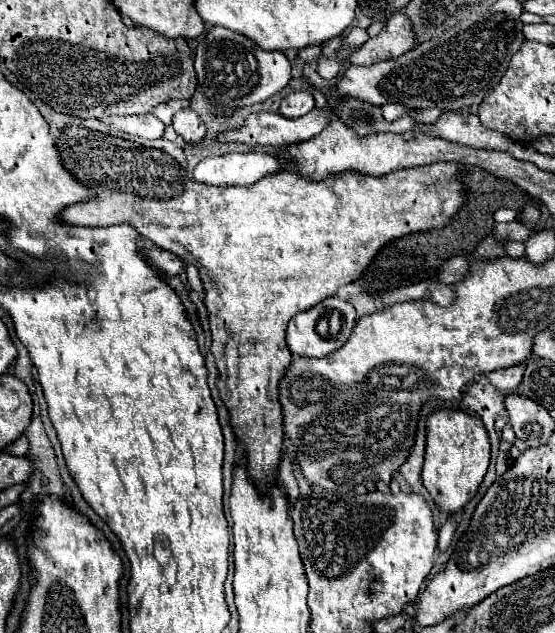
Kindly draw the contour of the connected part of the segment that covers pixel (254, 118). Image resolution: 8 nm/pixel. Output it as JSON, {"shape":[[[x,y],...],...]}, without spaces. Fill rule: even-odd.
{"shape":[[[313,108],[309,114],[301,116],[301,118],[285,118],[281,114],[269,114],[269,112],[257,112],[257,114],[249,114],[243,122],[243,126],[239,128],[231,128],[231,130],[223,130],[217,134],[215,142],[217,144],[245,144],[245,146],[285,146],[285,144],[295,144],[295,142],[305,142],[309,138],[315,138],[329,122],[329,114],[327,112],[319,112],[317,108]]]}

